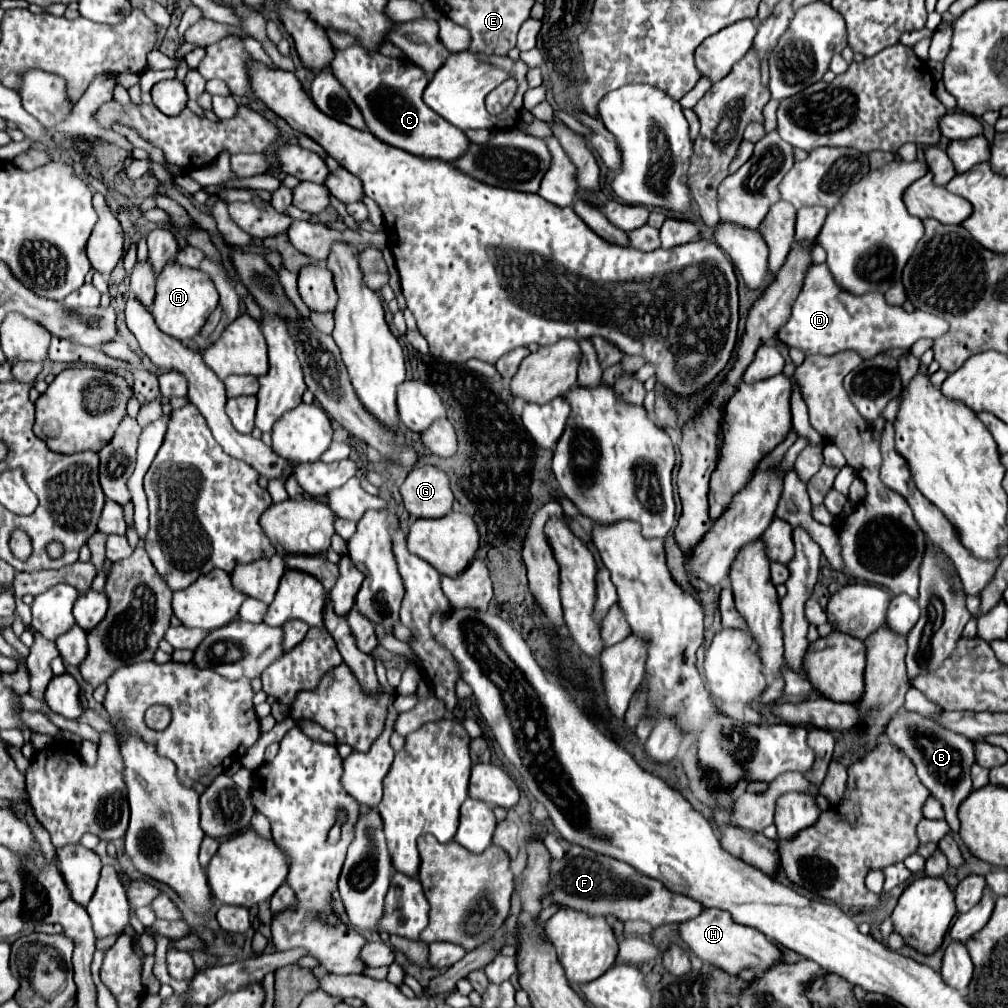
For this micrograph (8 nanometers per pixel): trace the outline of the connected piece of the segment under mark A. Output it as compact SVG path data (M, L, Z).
M168 263L164 271L160 273L156 281L156 297L154 297L154 309L152 315L156 319L156 325L170 337L178 341L190 341L200 335L202 327L206 325L210 313L218 305L218 291L204 271L196 271L178 263Z

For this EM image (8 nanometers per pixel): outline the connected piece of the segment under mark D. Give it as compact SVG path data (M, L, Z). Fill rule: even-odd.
M810 265L802 289L794 299L790 319L778 329L778 339L784 345L800 349L804 355L834 355L852 349L862 355L862 359L872 359L872 355L890 349L910 349L922 337L936 339L948 331L948 323L938 315L926 311L906 313L902 307L886 303L884 295L848 295L844 289L836 287L828 267Z

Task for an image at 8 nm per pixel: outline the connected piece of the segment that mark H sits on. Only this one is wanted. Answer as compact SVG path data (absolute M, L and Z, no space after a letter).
M706 909L698 917L680 923L678 933L690 955L702 959L708 965L720 967L722 971L728 971L730 975L736 975L744 967L756 967L764 971L772 967L772 963L778 963L780 959L778 947L768 937L764 937L760 931L752 927L734 923L732 917L720 909Z

